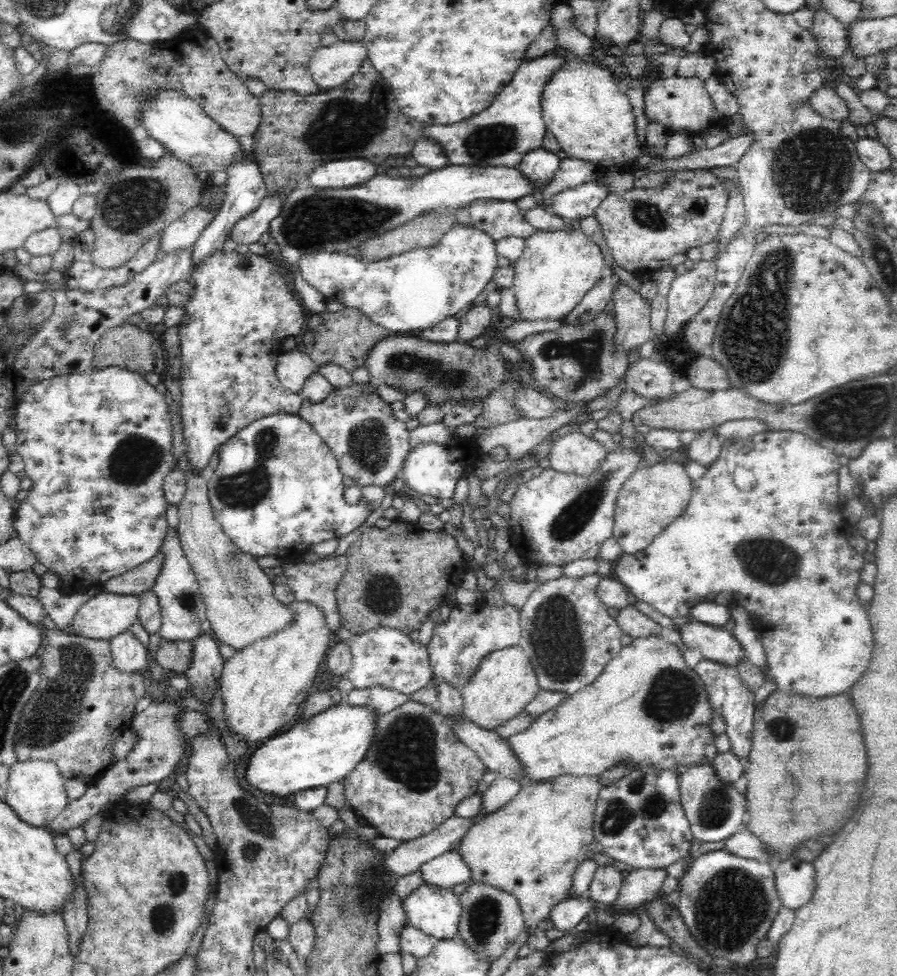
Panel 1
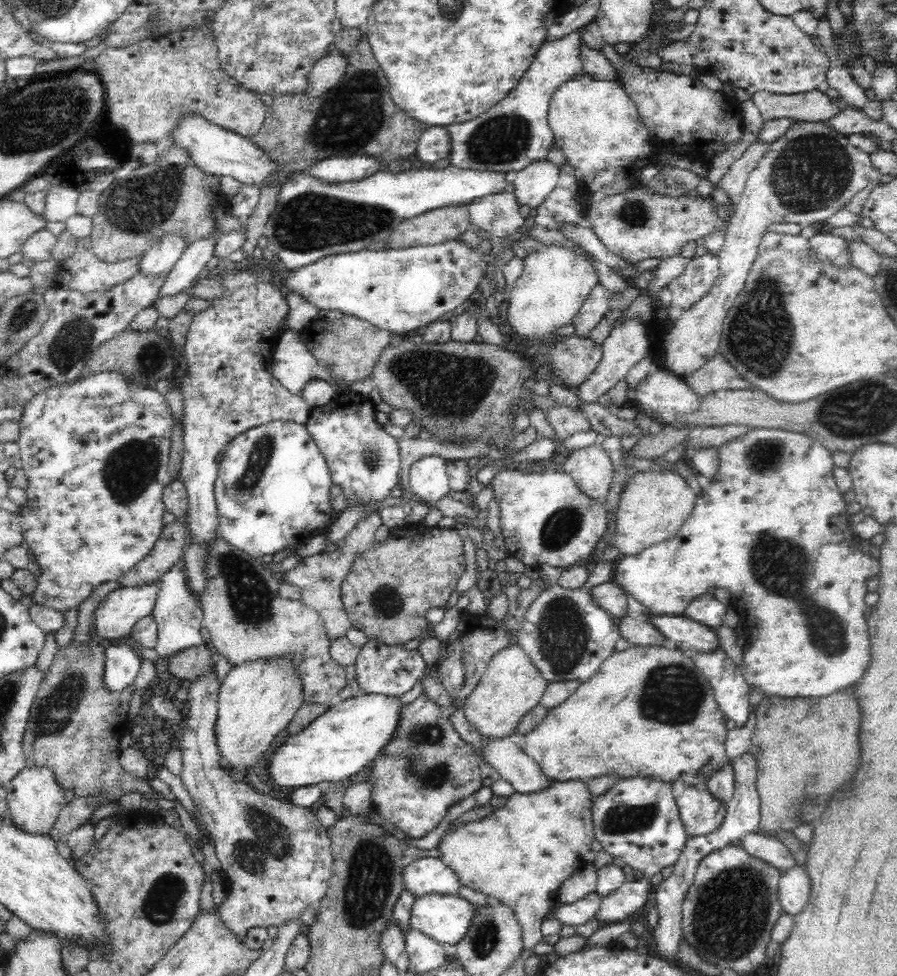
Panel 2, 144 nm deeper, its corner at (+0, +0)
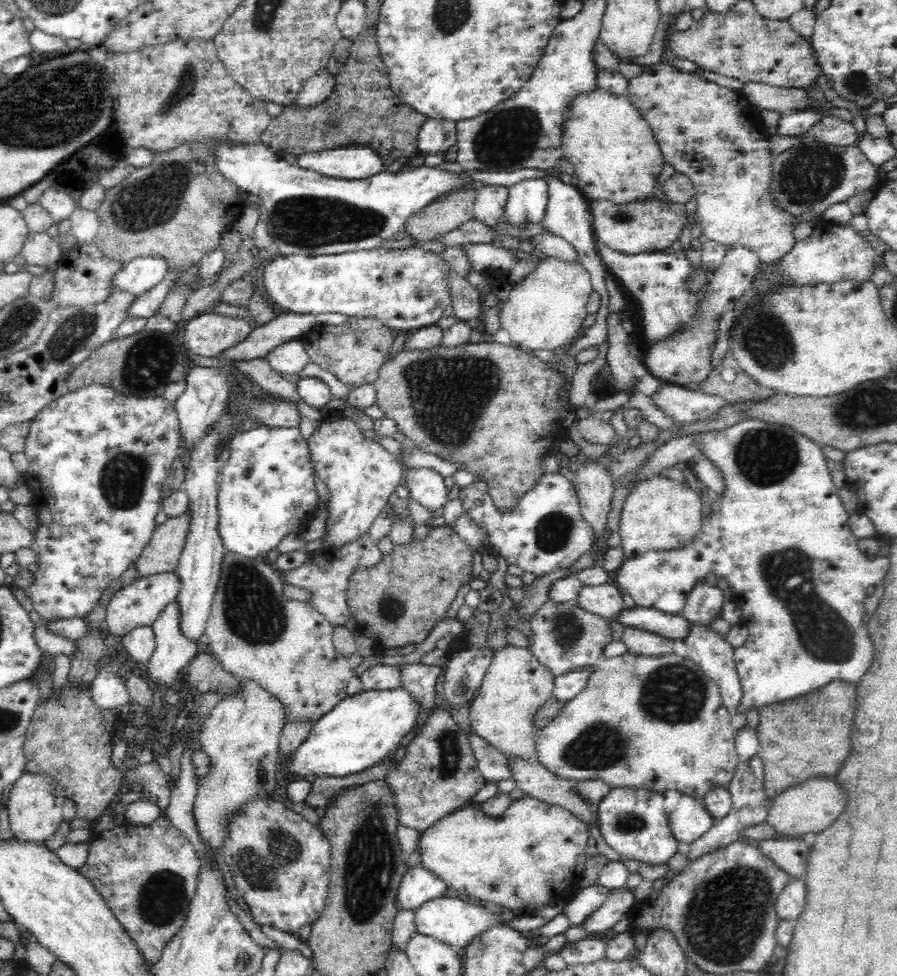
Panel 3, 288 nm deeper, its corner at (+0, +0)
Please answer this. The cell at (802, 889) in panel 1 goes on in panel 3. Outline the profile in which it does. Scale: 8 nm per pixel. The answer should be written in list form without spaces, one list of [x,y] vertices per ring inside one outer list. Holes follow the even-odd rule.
[[[792,878],[792,882],[780,892],[776,900],[776,912],[780,920],[796,922],[800,914],[806,910],[806,880],[804,878]]]

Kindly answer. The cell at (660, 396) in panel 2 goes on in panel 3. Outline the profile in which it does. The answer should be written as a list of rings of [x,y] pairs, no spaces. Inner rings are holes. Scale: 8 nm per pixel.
[[[662,382],[660,392],[650,396],[656,408],[670,416],[678,424],[698,424],[700,420],[714,418],[716,412],[728,408],[720,396],[708,396],[702,392],[694,392],[688,386],[674,386]]]

